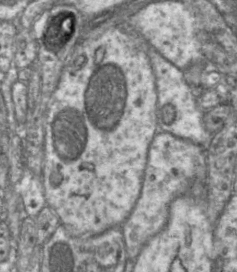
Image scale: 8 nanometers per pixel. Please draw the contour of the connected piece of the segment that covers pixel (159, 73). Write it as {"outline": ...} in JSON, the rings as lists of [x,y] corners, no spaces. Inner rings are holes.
{"outline":[[[153,47],[148,48],[148,56],[156,79],[157,89],[157,123],[158,131],[169,132],[181,139],[187,139],[206,149],[213,138],[213,134],[206,130],[203,117],[205,111],[197,102],[197,90],[192,88],[184,78],[184,71],[166,60]],[[166,104],[172,104],[176,109],[173,122],[166,124],[162,120],[162,109]]]}

